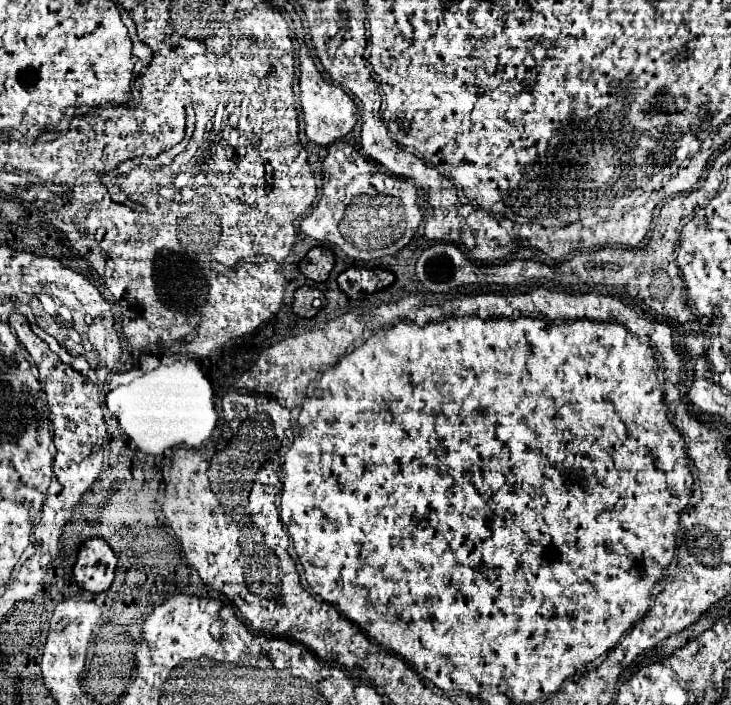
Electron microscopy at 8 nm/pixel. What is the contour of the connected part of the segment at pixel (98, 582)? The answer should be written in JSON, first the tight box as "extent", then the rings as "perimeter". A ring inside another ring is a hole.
{"extent":[73,538,117,592],"perimeter":[[[93,538],[81,546],[73,574],[81,588],[89,592],[105,592],[113,582],[115,564],[117,558],[109,544],[103,538]]]}

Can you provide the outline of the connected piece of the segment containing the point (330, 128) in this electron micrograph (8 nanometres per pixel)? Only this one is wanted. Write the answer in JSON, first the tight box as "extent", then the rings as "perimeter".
{"extent":[297,32,357,146],"perimeter":[[[297,32],[297,42],[299,42],[299,88],[301,88],[301,110],[305,120],[305,134],[311,142],[319,146],[327,146],[353,130],[353,126],[357,124],[357,106],[343,88],[325,82],[325,78],[317,72],[317,66],[309,54],[309,48],[301,32]]]}

